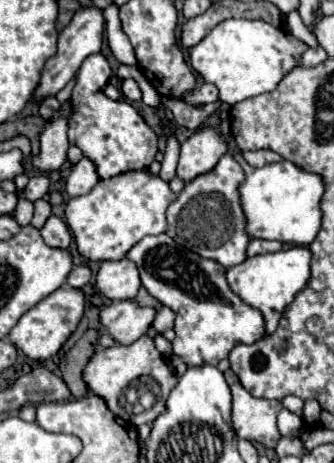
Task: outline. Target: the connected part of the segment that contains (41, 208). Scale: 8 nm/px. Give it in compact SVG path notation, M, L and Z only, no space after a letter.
M46 199L34 201L34 217L32 217L32 225L36 229L42 229L42 225L46 223L46 219L52 215L52 205Z

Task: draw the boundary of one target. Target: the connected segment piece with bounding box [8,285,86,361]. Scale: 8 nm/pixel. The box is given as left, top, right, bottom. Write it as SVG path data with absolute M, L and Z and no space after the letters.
M62 285L52 295L42 299L36 307L26 311L20 317L20 321L14 325L14 329L10 331L8 339L12 341L14 347L18 347L30 359L36 359L36 361L50 359L62 349L68 337L76 331L80 319L84 317L84 303L86 303L86 297L82 289L72 289L68 285Z

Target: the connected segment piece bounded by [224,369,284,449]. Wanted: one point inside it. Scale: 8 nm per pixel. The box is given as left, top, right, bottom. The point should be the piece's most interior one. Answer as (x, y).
(253, 418)

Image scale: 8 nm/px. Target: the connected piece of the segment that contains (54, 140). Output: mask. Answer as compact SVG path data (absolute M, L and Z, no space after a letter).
M52 119L40 135L40 155L32 157L32 165L40 171L56 171L66 161L68 151L68 119Z

